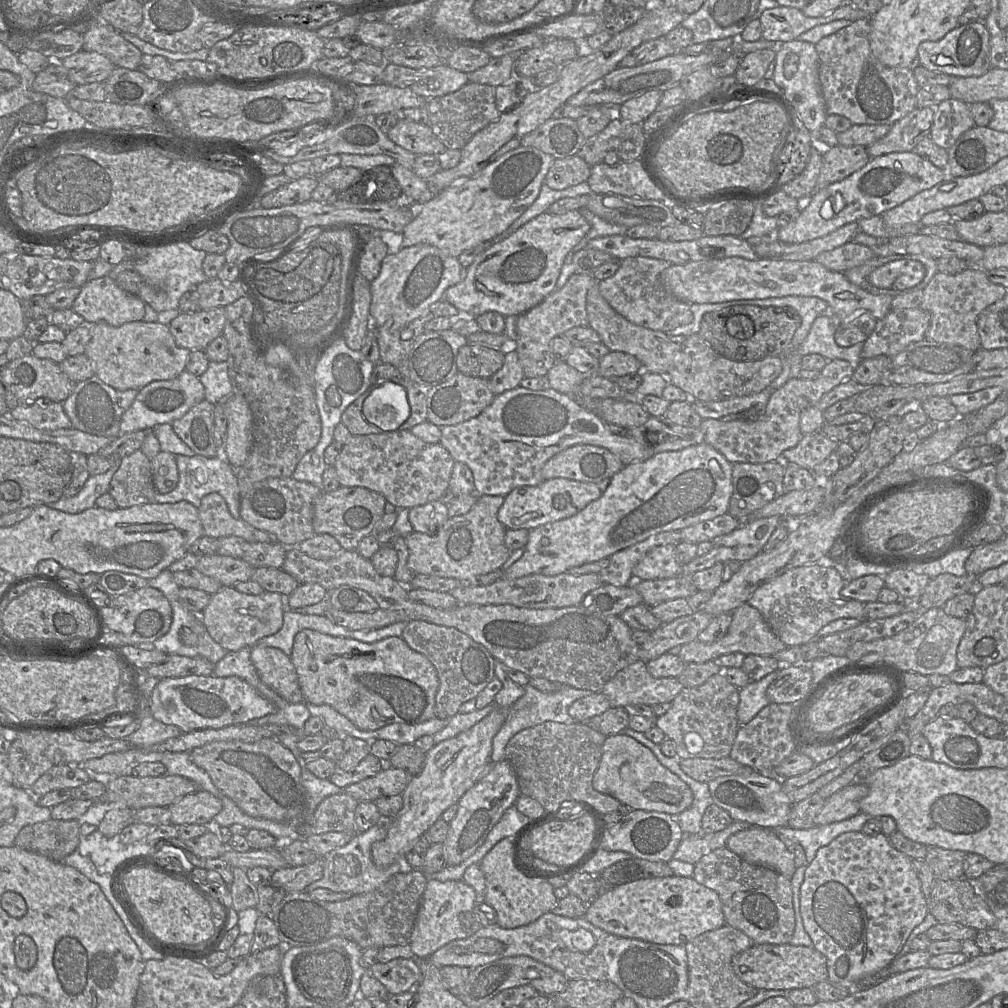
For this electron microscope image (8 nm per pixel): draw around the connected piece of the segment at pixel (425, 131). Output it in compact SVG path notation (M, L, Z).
M410 119L399 120L389 130L387 135L395 144L415 155L439 155L447 149L429 125L421 124Z

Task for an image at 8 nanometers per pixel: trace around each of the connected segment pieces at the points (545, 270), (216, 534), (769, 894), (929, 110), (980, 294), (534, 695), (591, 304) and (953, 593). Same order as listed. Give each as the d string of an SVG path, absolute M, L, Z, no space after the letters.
M572 210L560 215L544 212L517 229L508 238L477 255L473 263L466 268L464 279L448 288L443 300L454 305L464 316L477 317L488 311L496 311L503 316L518 316L554 292L566 256L585 237L590 228L590 224L580 211Z
M218 493L205 495L198 512L206 536L216 539L236 536L248 543L276 541L270 533L259 530L242 519L233 518L225 499Z
M727 847L702 856L694 864L693 878L718 894L725 923L742 931L754 944L790 944L795 929L790 878L769 867L748 863Z
M934 107L915 108L896 121L888 133L866 147L869 158L894 152L911 152L916 144L929 136Z
M969 267L958 274L937 272L923 289L920 308L930 313L930 323L925 339L952 344L975 352L980 347L977 329L978 315L988 306L1002 299L1007 289L992 283L986 273L977 267Z
M530 684L526 685L524 689L524 695L507 709L507 718L501 729L493 738L491 752L492 763L504 759L505 747L508 741L521 730L544 722L558 722L563 724L581 723L569 715L568 709L574 701L593 694L590 690L577 689L568 685L565 685L562 689L552 693L539 691Z
M594 279L593 286L588 290L586 310L588 326L600 336L601 342L610 351L619 351L635 356L642 364L643 371L665 375L681 351L681 344L670 341L665 332L651 330L631 323L604 299L599 291L599 281Z
M944 573L934 578L930 578L917 600L917 604L922 610L930 608L941 608L946 601L965 594L975 595L983 586L977 582L977 577L965 575L957 577L952 574Z

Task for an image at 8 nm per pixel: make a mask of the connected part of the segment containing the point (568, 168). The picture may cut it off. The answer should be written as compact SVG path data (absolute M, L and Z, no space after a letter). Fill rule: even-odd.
M578 155L555 159L545 177L545 184L553 190L563 190L587 182L590 174L591 166Z

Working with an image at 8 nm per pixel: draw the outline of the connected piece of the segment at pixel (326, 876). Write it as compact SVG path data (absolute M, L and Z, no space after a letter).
M377 824L365 832L358 832L344 846L339 847L327 855L324 859L324 869L322 879L312 883L306 891L315 889L328 889L333 892L350 893L352 896L372 892L387 883L393 876L399 873L408 873L414 868L408 862L406 856L400 857L395 863L387 868L380 869L372 861L371 846L386 837L387 831Z

